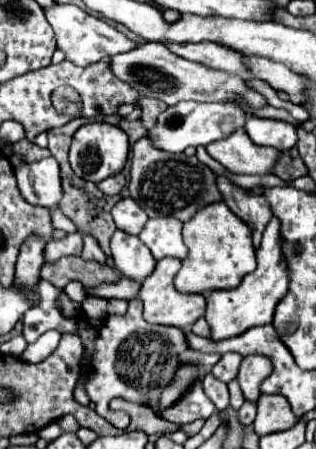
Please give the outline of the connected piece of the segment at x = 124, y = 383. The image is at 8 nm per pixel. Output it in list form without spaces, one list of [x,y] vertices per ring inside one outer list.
[[[42,279],[38,283],[38,293],[40,293],[40,301],[24,315],[22,337],[38,339],[42,333],[50,329],[56,329],[60,333],[76,333],[84,345],[82,359],[92,365],[92,369],[88,369],[82,375],[84,389],[88,397],[96,403],[96,409],[100,411],[100,415],[108,417],[112,423],[118,425],[118,413],[112,413],[108,409],[108,401],[112,401],[114,397],[122,397],[130,403],[158,409],[158,401],[164,387],[168,387],[174,381],[176,371],[182,365],[178,355],[190,349],[186,341],[186,333],[180,327],[148,323],[142,317],[140,299],[132,299],[124,315],[108,315],[106,321],[100,327],[96,327],[88,321],[86,315],[66,317],[58,307],[62,289],[54,287],[52,283]]]

